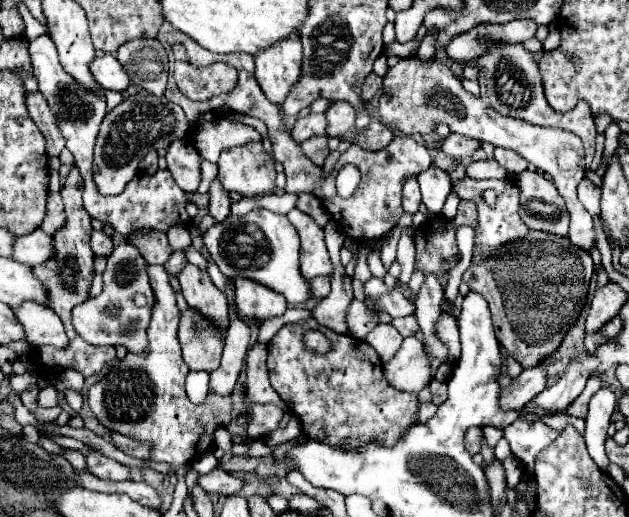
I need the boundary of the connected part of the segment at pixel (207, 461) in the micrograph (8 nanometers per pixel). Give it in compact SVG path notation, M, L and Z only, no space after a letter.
M211 452L204 453L192 462L192 468L195 469L199 475L209 473L219 464L216 457Z

